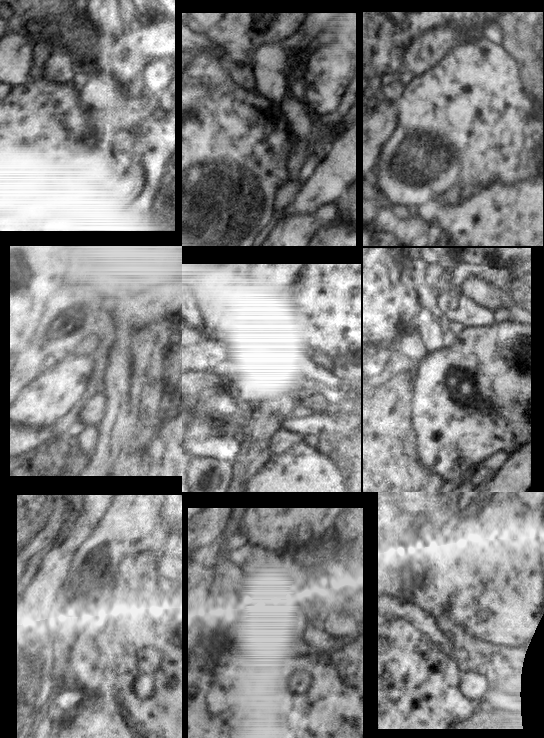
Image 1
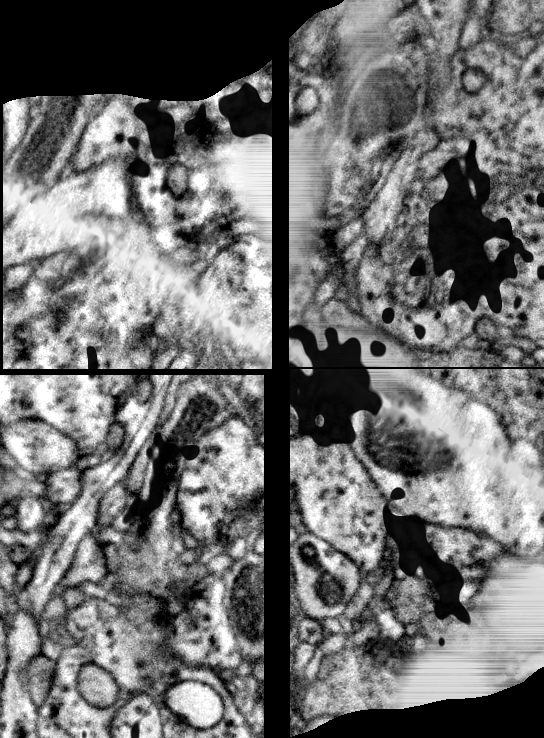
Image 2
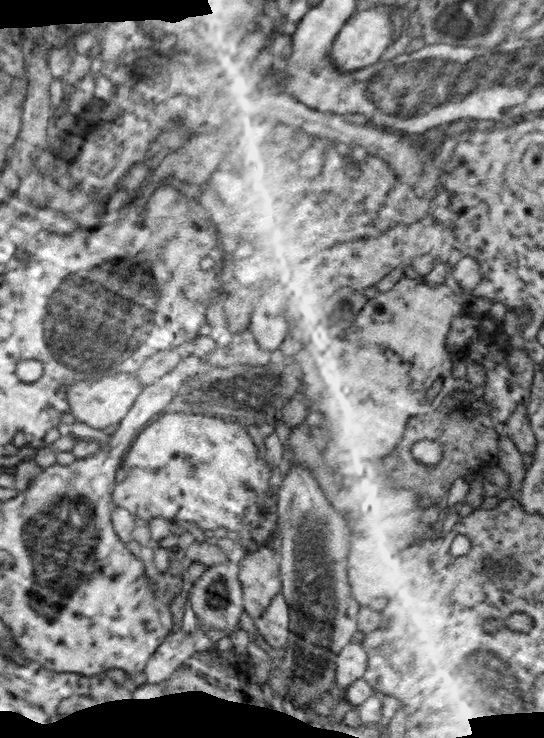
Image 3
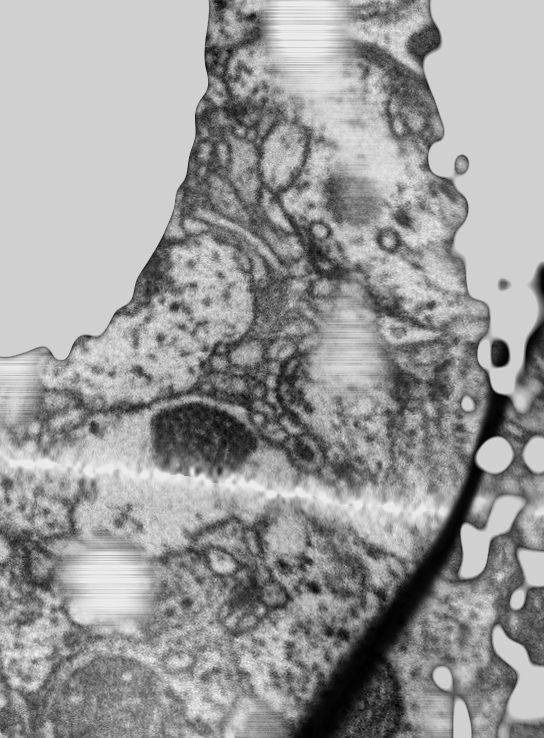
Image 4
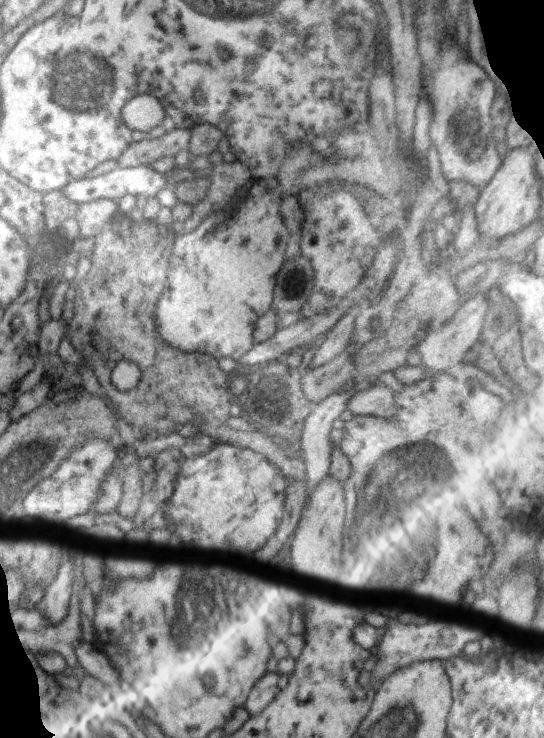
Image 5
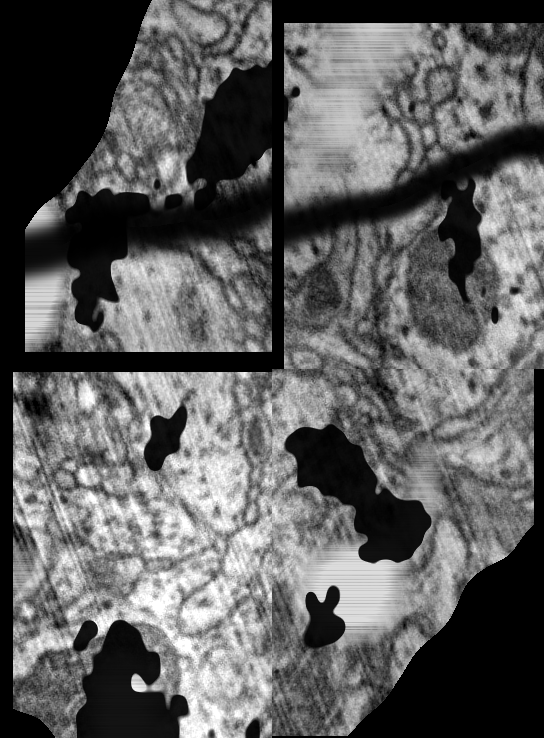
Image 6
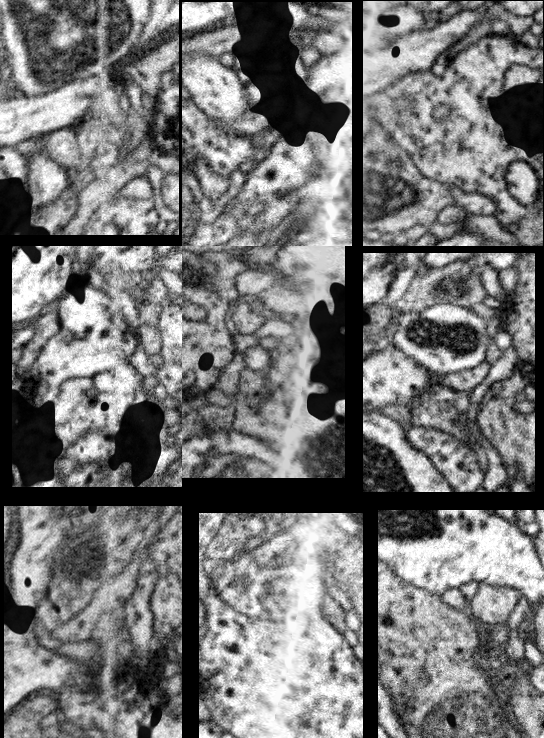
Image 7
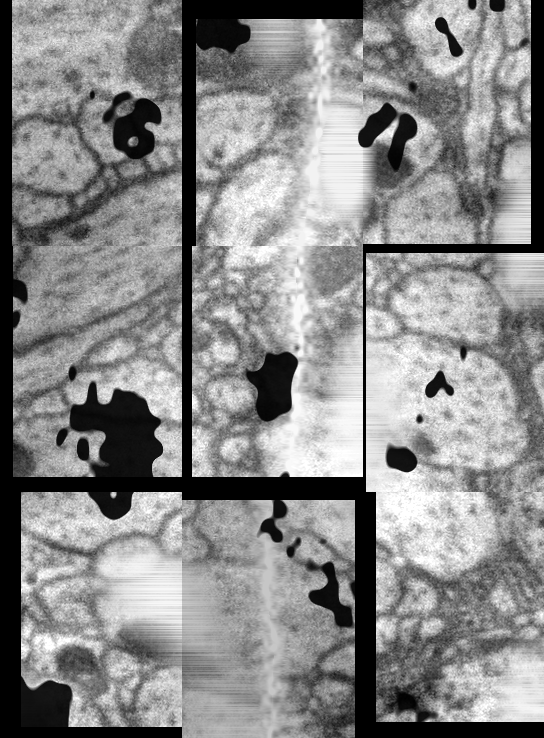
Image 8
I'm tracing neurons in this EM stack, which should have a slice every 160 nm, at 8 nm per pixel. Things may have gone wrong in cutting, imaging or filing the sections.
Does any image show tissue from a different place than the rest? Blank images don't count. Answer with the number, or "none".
8

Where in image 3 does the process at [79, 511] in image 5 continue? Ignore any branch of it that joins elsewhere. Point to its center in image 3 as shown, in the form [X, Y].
[273, 626]

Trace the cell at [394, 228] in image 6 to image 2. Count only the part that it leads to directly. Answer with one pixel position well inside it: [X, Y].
[41, 449]

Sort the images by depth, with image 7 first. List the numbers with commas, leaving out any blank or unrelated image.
7, 2, 4, 6, 3, 5, 1

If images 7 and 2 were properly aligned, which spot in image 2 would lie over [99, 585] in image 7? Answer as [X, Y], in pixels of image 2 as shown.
[415, 115]

